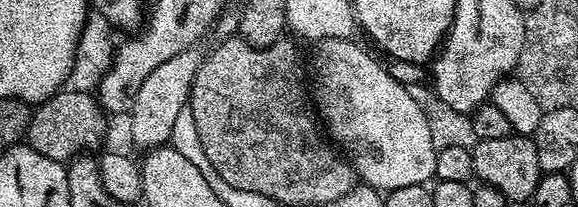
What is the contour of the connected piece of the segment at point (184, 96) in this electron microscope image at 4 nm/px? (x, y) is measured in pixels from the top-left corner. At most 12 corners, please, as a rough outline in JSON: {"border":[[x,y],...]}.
{"border":[[194,48],[153,69],[129,118],[140,151],[170,143],[204,59]]}

